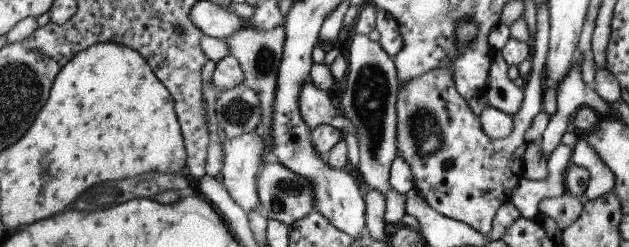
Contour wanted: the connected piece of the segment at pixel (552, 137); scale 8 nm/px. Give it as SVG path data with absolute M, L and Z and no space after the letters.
M575 63L567 71L561 85L557 87L555 101L557 101L557 109L549 117L549 123L537 143L543 159L549 159L551 153L555 151L555 147L561 143L561 139L567 131L567 125L571 123L571 117L577 109L589 107L599 115L599 119L609 119L613 115L609 105L597 95L597 91L593 87L587 87L587 83L583 81L581 67L575 67Z

